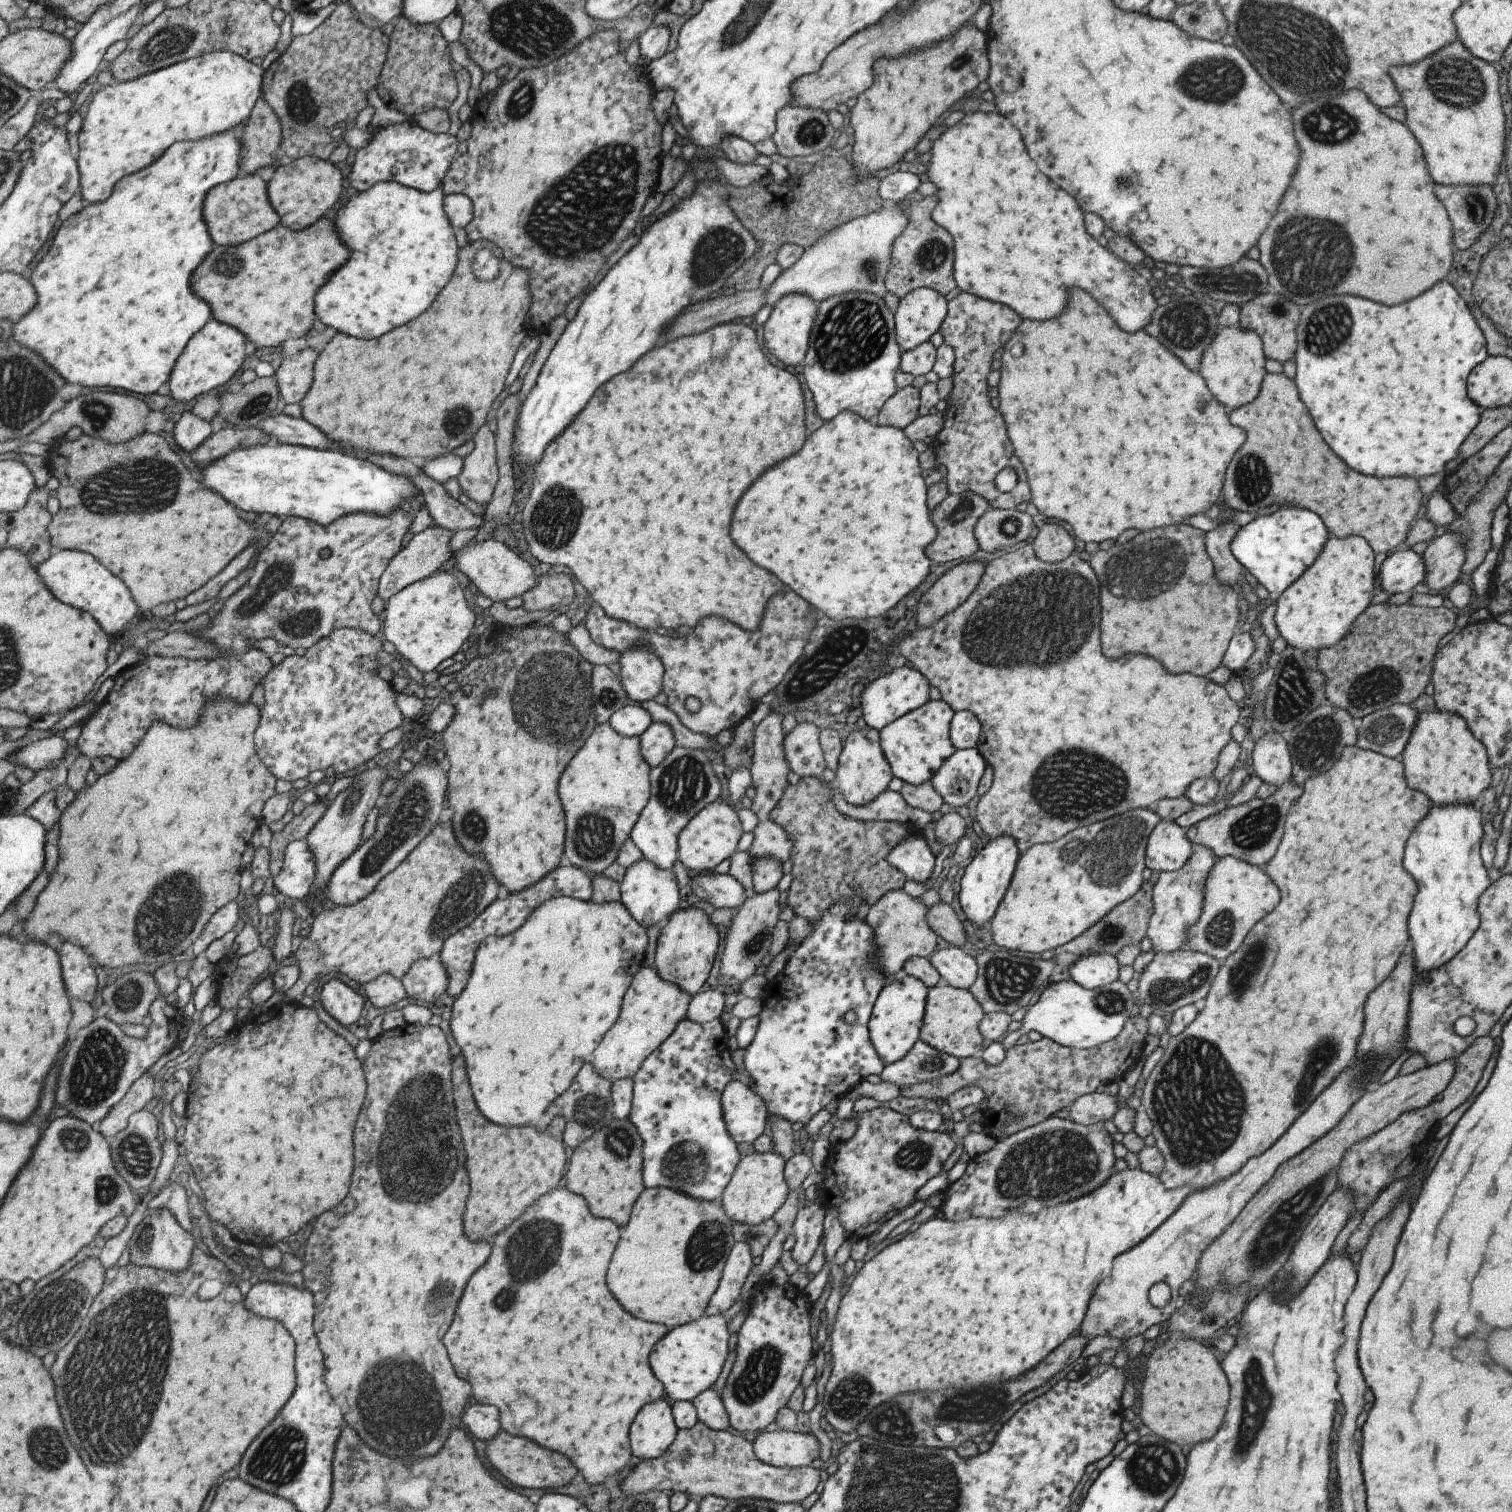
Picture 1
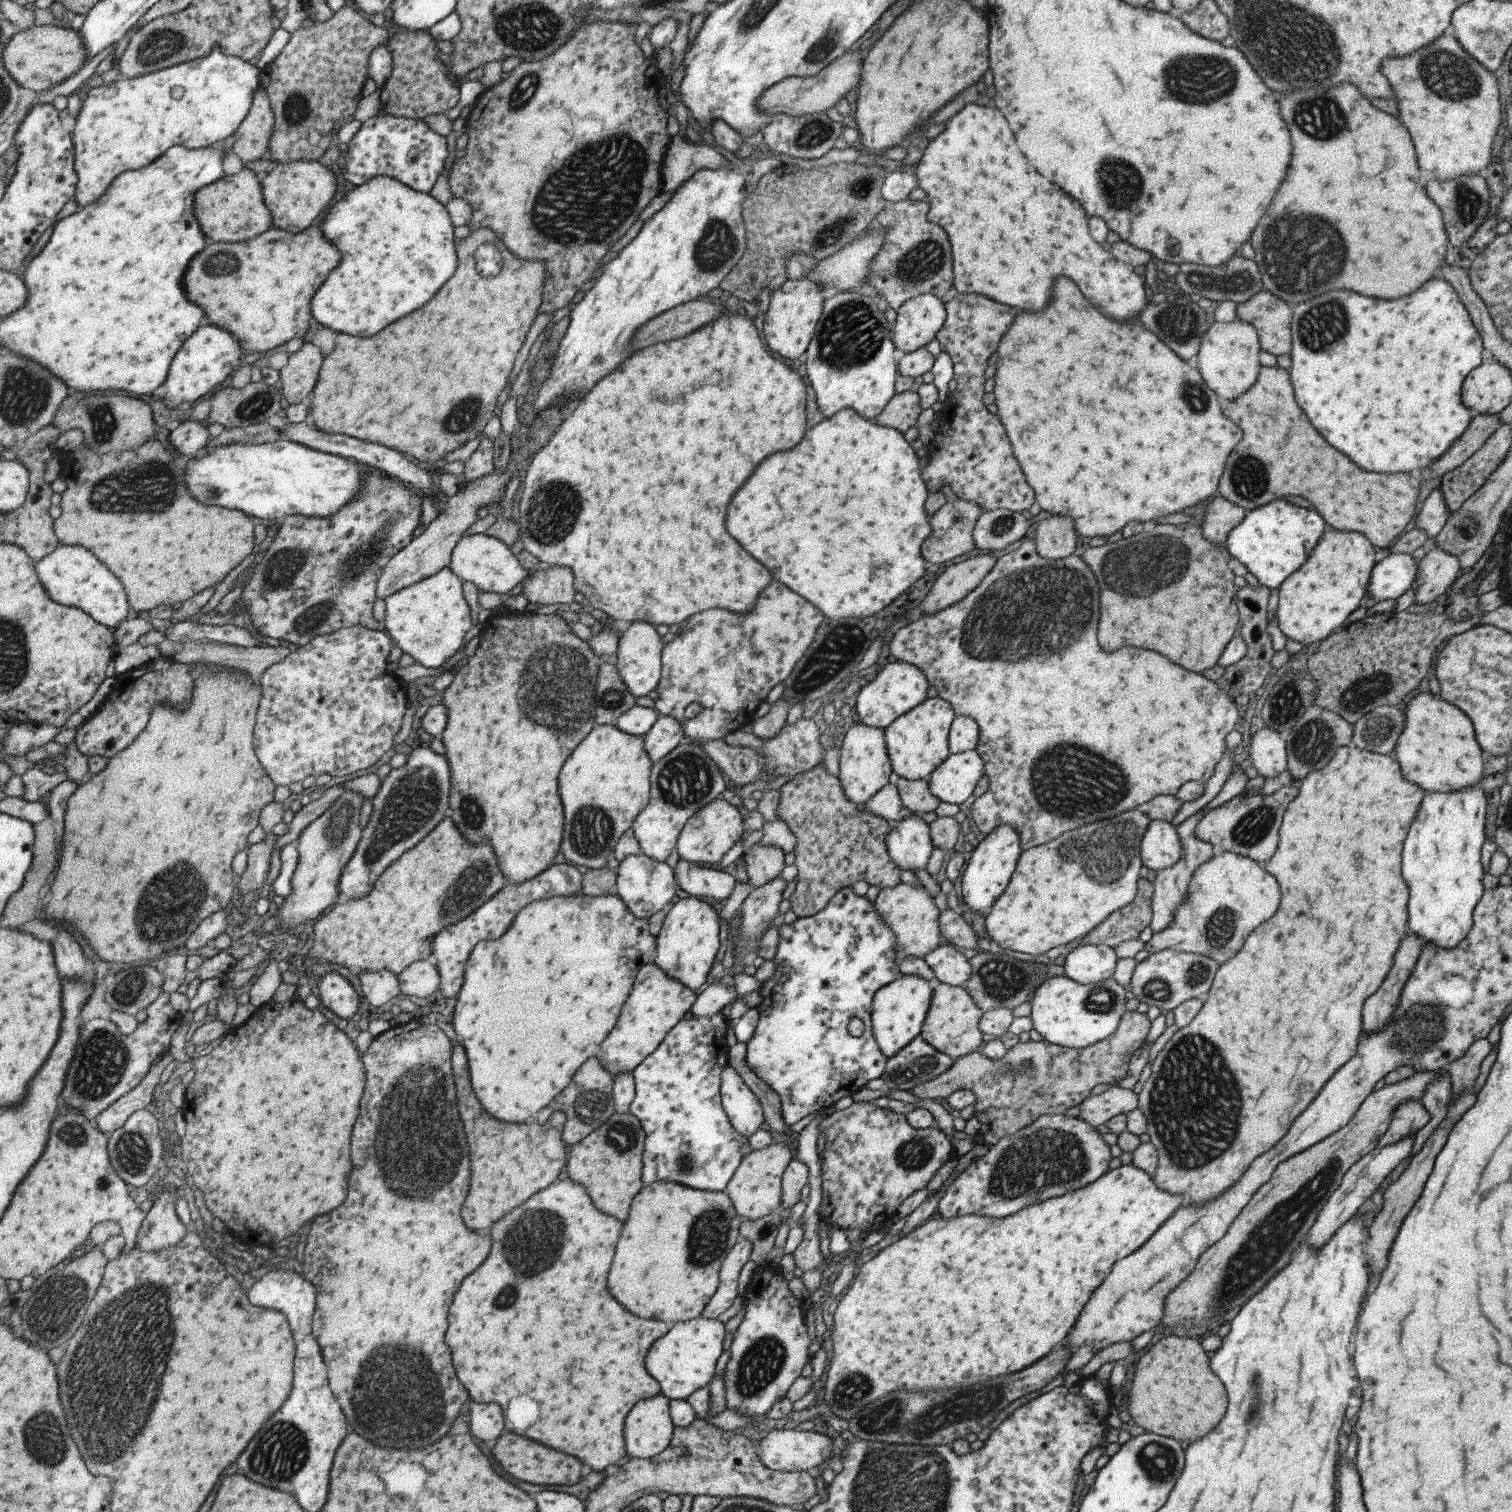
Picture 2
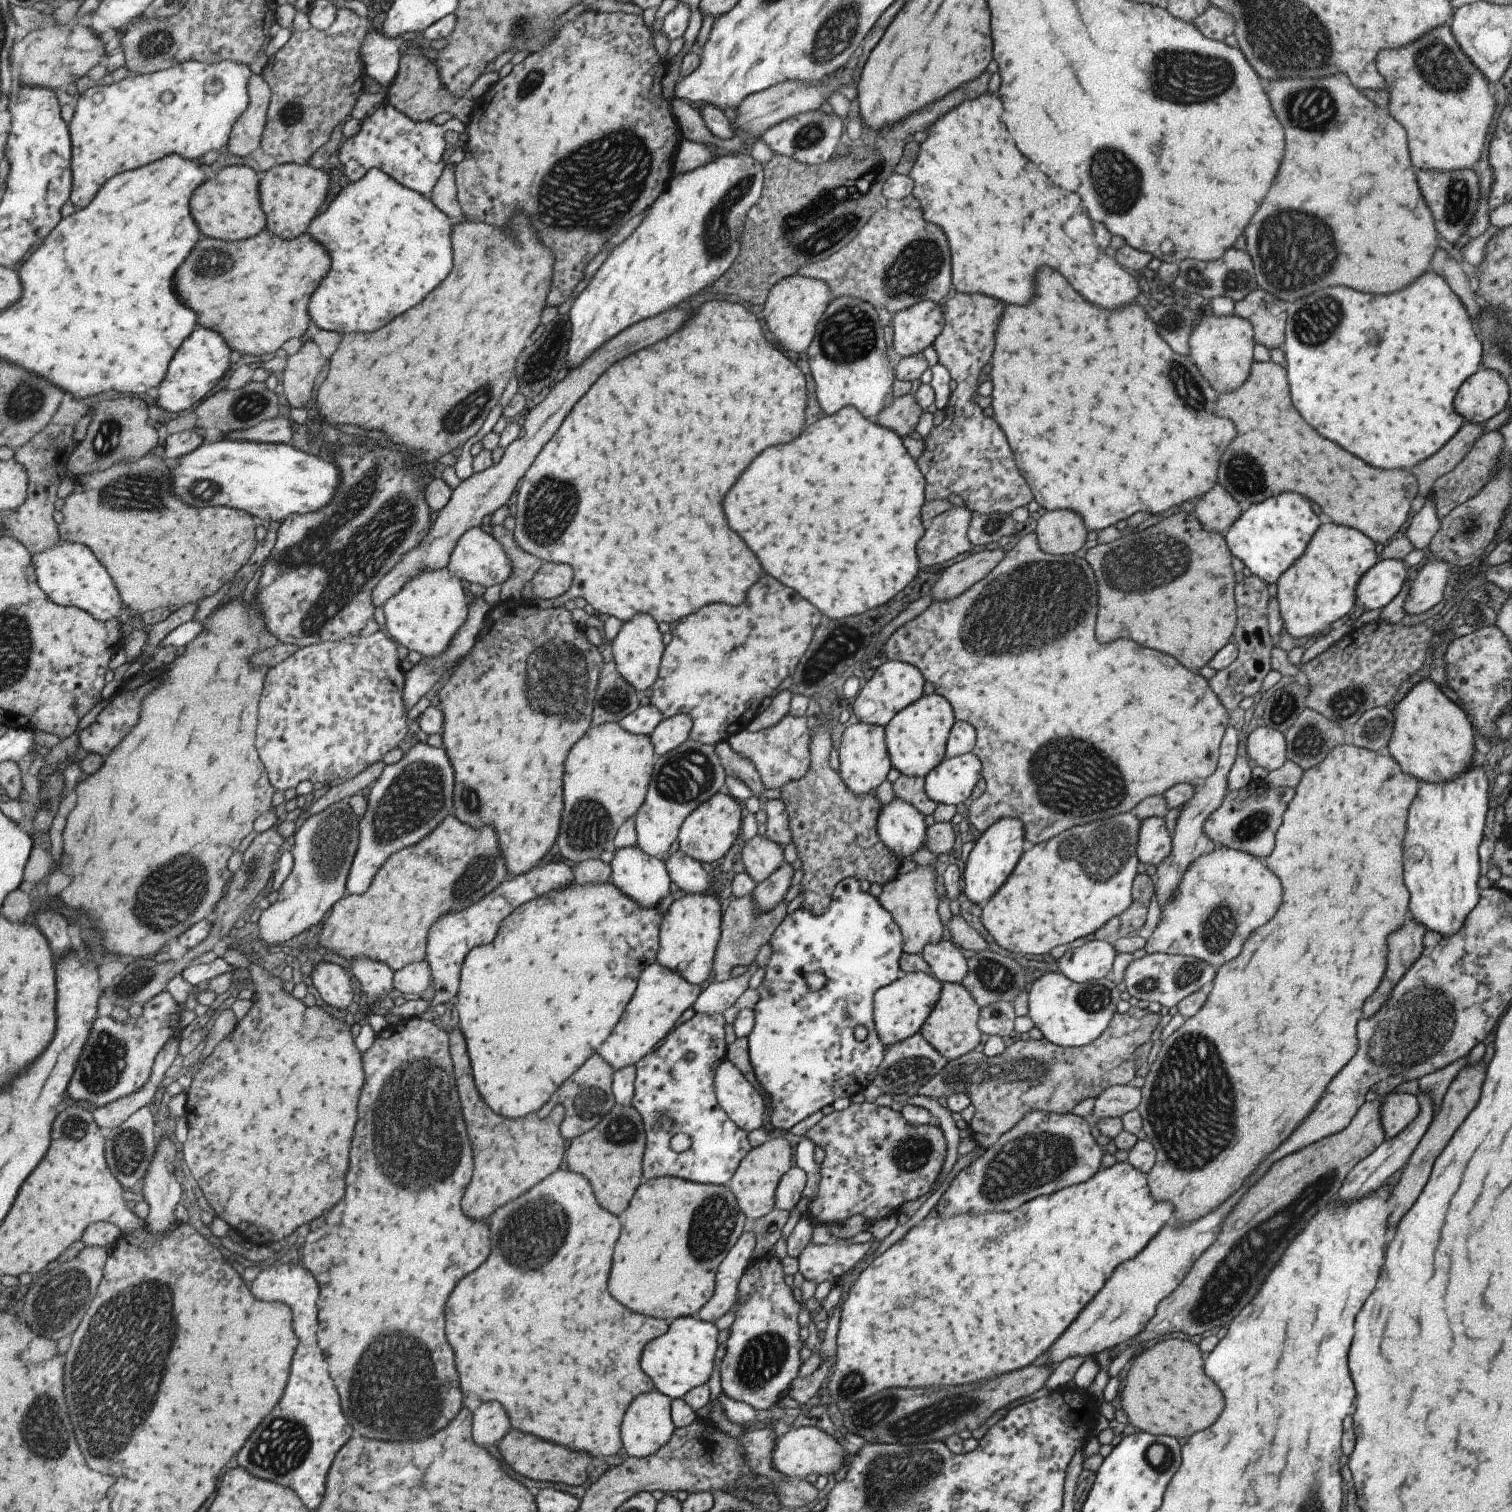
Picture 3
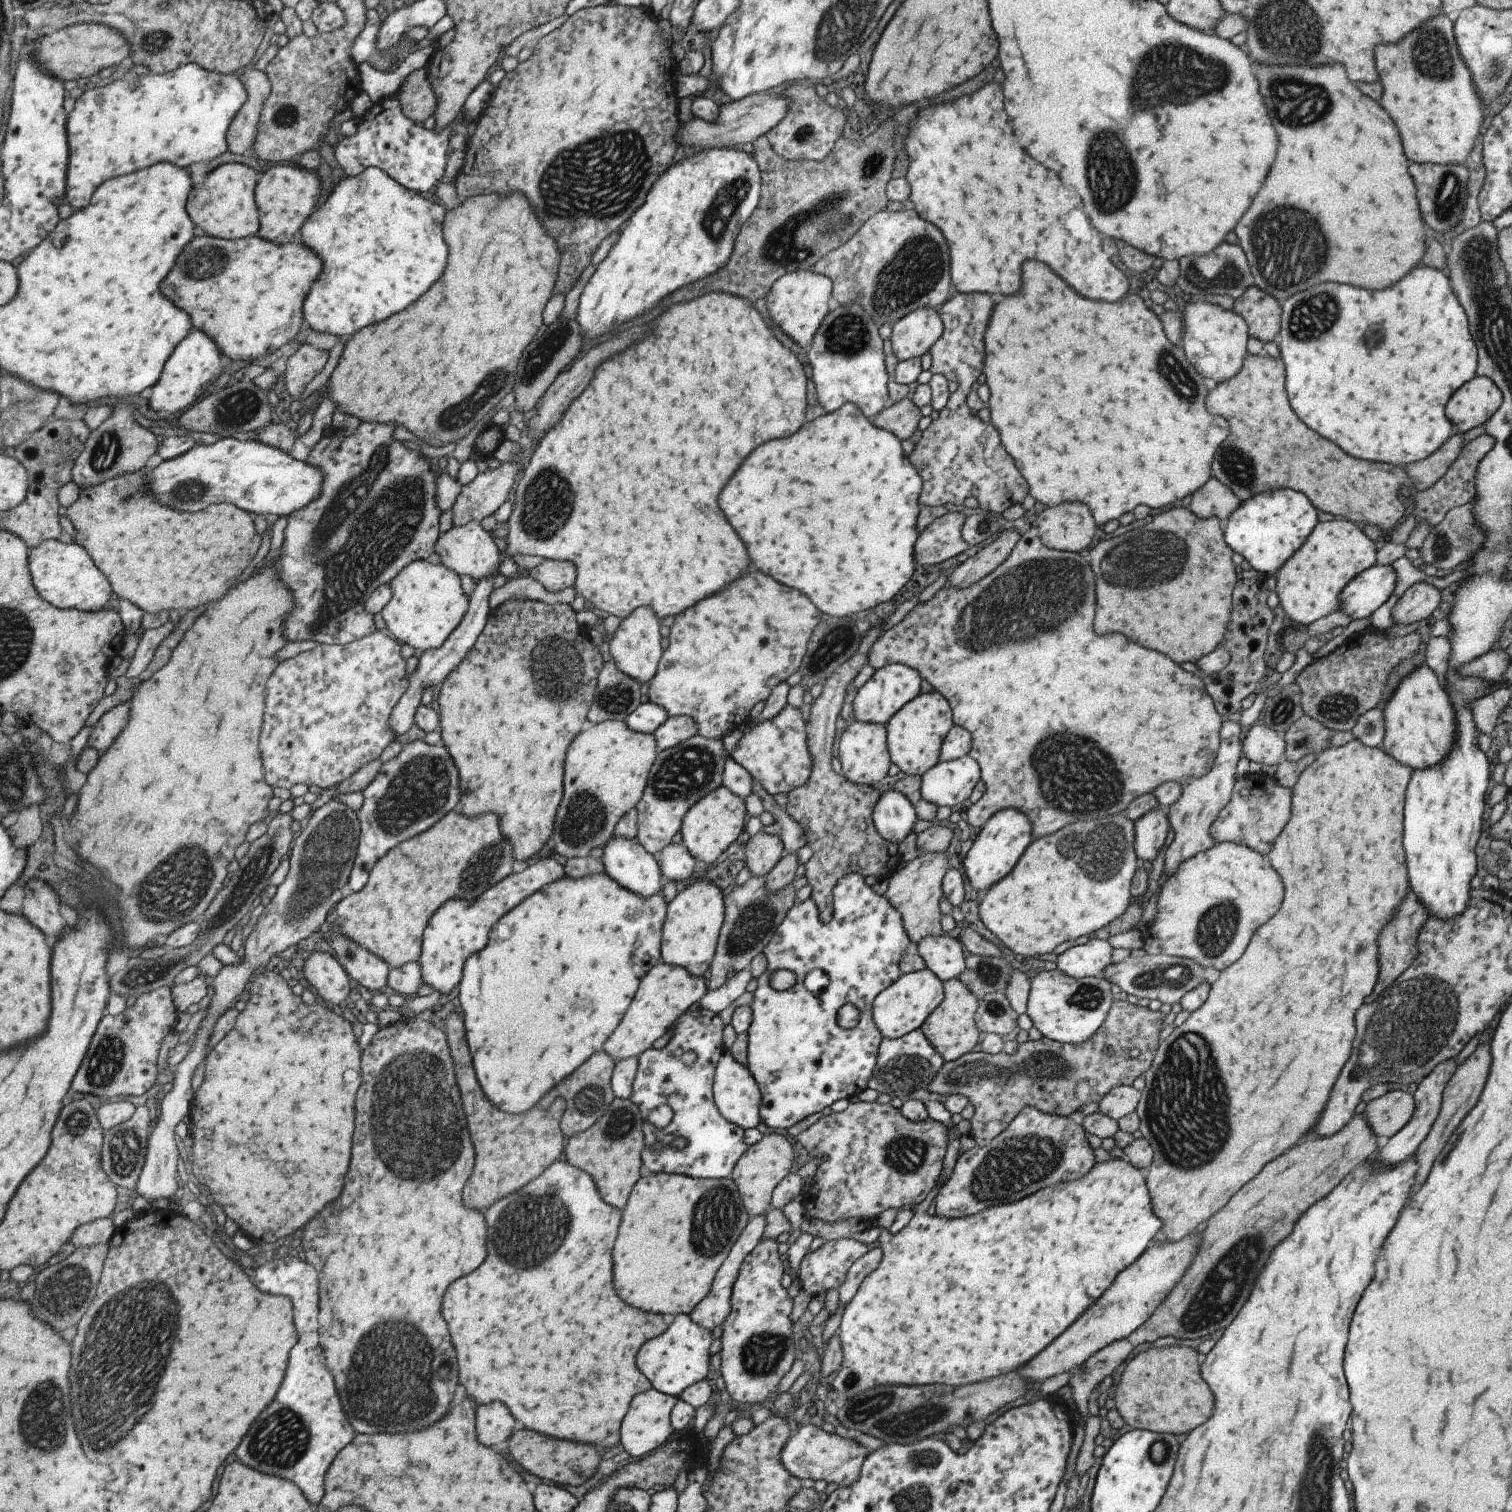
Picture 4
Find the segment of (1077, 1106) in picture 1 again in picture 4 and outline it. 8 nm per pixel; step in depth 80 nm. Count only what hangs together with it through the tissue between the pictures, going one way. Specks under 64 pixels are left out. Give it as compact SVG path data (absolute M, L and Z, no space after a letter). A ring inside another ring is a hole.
M1119 1085L1107 1091L1097 1103L1098 1112L1117 1120L1133 1113L1140 1099L1140 1092L1131 1085Z

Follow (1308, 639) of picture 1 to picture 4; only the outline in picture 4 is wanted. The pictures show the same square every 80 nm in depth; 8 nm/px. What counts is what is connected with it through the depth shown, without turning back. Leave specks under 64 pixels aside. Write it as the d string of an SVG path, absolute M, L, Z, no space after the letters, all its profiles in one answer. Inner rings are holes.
M1347 520L1317 522L1298 549L1276 571L1275 593L1294 626L1309 626L1341 610L1341 593L1354 576L1376 564L1375 544Z

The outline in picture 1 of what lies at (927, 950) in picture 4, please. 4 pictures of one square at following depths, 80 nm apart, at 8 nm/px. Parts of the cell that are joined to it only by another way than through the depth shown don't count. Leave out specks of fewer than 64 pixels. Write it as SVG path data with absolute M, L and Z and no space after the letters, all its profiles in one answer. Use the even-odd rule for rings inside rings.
M959 947L933 951L928 961L938 975L953 988L967 989L976 977L977 965L974 957L965 954Z

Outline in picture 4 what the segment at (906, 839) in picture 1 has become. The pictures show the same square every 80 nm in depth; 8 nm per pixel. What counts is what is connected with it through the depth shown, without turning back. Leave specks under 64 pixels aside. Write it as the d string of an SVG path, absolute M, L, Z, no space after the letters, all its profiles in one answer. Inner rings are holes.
M887 790L879 796L873 806L872 822L875 831L891 844L901 843L913 831L917 816L907 798L894 790Z

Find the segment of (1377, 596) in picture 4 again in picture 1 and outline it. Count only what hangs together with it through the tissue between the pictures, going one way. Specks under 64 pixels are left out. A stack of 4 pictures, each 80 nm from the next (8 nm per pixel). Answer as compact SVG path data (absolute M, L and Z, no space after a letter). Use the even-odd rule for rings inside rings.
M1407 548L1386 554L1378 570L1381 590L1390 595L1411 591L1422 582L1423 575L1424 564L1420 555Z

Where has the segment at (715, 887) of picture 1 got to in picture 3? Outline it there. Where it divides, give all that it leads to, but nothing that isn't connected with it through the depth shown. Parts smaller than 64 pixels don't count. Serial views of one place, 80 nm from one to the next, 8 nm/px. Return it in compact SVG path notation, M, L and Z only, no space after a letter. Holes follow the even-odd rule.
M673 852L664 862L670 882L685 894L707 894L716 891L713 868L704 867L685 856L683 852ZM711 885L714 885L714 887Z

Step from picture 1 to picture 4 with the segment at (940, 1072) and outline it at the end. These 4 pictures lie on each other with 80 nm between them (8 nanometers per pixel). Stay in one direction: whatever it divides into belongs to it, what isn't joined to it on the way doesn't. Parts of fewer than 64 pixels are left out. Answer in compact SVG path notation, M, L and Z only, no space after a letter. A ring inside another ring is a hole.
M919 1029L895 1039L882 1038L877 1057L878 1061L875 1062L867 1087L878 1094L887 1094L890 1098L900 1099L909 1096L913 1090L927 1087L944 1062L928 1044Z

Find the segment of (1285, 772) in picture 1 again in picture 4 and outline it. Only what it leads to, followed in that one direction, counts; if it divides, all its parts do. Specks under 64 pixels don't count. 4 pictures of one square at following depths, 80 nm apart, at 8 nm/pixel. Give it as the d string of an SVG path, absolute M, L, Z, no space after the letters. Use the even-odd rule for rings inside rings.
M1264 725L1252 726L1240 748L1250 762L1260 765L1278 765L1283 760L1284 746L1282 734L1275 733Z

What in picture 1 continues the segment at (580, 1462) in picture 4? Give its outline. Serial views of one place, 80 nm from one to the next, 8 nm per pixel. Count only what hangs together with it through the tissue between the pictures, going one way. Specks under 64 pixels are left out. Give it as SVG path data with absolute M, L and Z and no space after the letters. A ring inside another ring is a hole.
M499 1432L485 1448L489 1464L511 1484L521 1486L521 1488L537 1488L537 1490L547 1490L547 1488L559 1488L565 1486L569 1480L577 1474L573 1464L551 1450L545 1450L531 1440L525 1440L523 1436L511 1436L507 1432Z

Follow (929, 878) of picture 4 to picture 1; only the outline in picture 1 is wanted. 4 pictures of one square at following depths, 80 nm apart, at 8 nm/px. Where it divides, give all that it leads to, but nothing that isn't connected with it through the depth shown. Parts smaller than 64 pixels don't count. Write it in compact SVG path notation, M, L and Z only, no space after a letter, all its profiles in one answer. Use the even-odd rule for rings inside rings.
M902 887L885 891L869 907L865 922L872 928L874 943L878 948L876 955L885 978L897 972L906 958L929 957L935 951L937 938L934 930L927 924L927 909L919 903L917 897L907 895Z

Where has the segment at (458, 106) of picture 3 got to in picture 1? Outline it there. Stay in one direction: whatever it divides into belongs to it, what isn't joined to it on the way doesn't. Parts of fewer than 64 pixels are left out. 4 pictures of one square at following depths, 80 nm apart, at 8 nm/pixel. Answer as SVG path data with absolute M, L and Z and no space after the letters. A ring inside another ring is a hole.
M403 16L395 22L390 35L388 59L377 86L377 92L388 108L413 118L428 109L447 109L457 96L447 45L438 33L436 24L418 25Z

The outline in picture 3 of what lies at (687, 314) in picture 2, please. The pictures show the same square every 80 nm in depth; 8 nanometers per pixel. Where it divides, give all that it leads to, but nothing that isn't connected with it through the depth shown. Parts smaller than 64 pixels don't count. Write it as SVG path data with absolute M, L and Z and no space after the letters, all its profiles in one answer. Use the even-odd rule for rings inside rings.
M671 308L667 312L661 312L657 316L651 316L647 320L641 320L641 322L621 330L611 340L607 340L603 346L599 346L599 350L591 352L579 366L568 370L559 382L549 388L547 396L539 404L528 406L529 412L523 422L523 434L505 448L501 460L495 466L492 465L481 473L474 473L470 478L461 481L455 490L452 490L447 504L439 510L438 516L429 526L429 534L423 538L423 542L415 550L405 554L403 560L383 578L382 582L379 582L378 588L372 594L374 605L383 608L389 598L399 594L403 590L403 586L411 578L423 574L423 570L446 568L447 562L449 562L449 554L451 554L453 546L457 544L459 536L463 532L467 532L469 528L480 527L483 516L490 516L497 508L504 506L509 501L517 481L523 477L539 450L551 440L551 436L559 429L561 422L573 408L573 404L595 382L595 378L599 378L599 374L607 366L611 366L611 362L631 354L633 350L649 346L651 342L657 342L659 338L665 338L667 334L671 334L677 326L681 326L685 322L687 314L689 312L683 308Z

